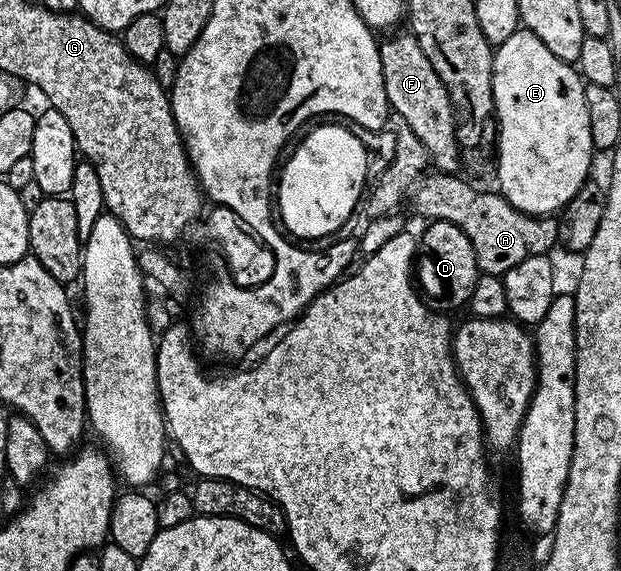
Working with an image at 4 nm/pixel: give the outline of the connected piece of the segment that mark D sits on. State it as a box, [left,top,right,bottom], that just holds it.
[415,221,479,311]

